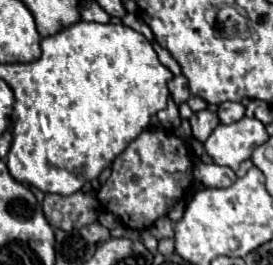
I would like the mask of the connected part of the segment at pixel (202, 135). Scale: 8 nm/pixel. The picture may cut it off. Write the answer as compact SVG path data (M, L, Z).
M204 109L204 111L198 111L190 117L190 127L192 127L192 135L198 139L198 141L206 141L208 135L214 131L214 127L220 125L220 119L216 113Z

